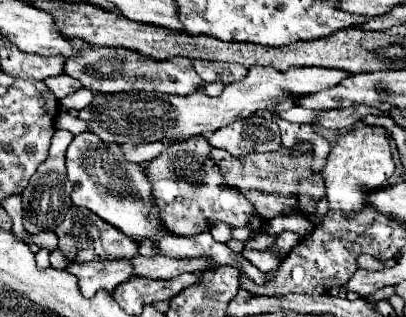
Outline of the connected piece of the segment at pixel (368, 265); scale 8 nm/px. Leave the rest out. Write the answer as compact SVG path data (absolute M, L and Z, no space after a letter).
M362 254L362 256L358 256L358 266L360 266L360 268L364 268L364 270L371 271L379 271L384 268L384 264L382 264L380 260L376 260L376 258L368 256L368 254Z

